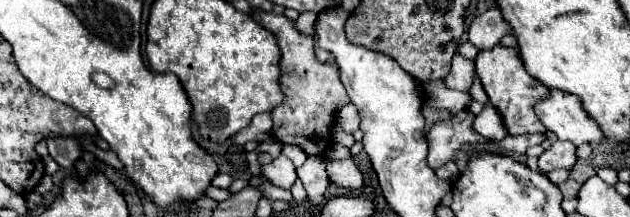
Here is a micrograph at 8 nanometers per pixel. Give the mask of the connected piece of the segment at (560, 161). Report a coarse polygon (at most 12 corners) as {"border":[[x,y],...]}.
{"border":[[553,142],[539,156],[539,170],[571,170],[577,162],[571,142]]}

